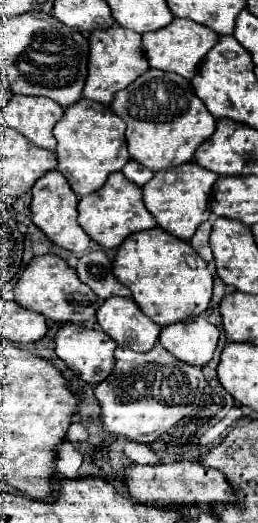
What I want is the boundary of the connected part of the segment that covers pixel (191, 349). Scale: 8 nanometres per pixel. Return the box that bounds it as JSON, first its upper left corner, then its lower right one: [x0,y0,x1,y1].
[158,318,218,366]

